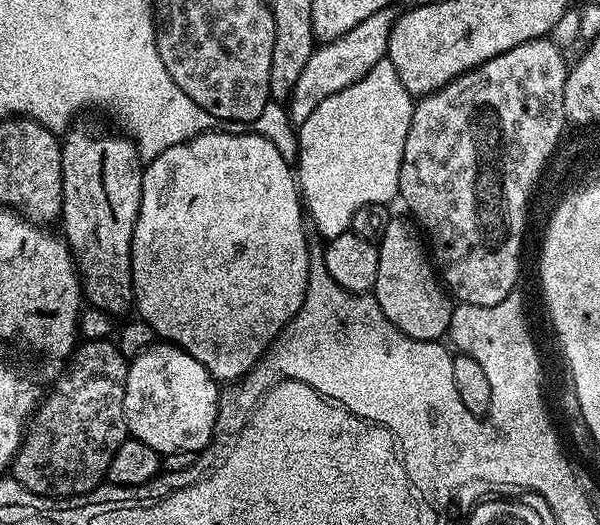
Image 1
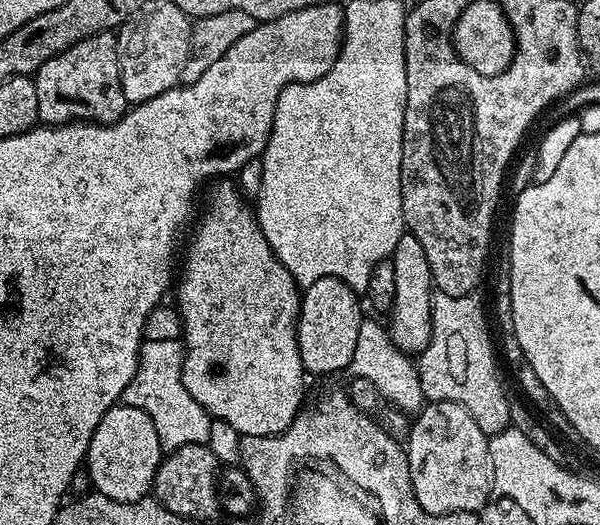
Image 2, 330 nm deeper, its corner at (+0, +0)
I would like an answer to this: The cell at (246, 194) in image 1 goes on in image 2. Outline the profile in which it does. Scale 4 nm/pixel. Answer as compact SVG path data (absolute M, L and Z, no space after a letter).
M224 178L213 183L207 189L208 201L203 201L202 211L191 229L192 237L188 240L188 249L183 249L182 263L178 268L178 279L174 284L174 306L180 312L180 326L182 329L182 343L184 346L184 361L182 362L182 382L186 390L190 390L190 398L198 402L213 421L229 424L240 436L278 436L285 432L302 411L300 403L304 400L304 379L306 373L302 366L302 358L298 354L298 342L296 341L296 316L300 312L301 289L295 278L290 274L282 262L278 262L276 255L270 250L270 242L262 234L262 230L256 225L253 209L249 207L237 185L231 179Z

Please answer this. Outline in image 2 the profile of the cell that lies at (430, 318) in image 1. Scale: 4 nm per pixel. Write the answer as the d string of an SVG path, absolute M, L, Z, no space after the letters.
M405 234L398 238L398 246L393 250L391 257L394 266L394 306L386 327L388 335L398 350L409 354L419 354L424 351L432 337L432 297L434 285L430 262L426 262L426 250L418 238Z

